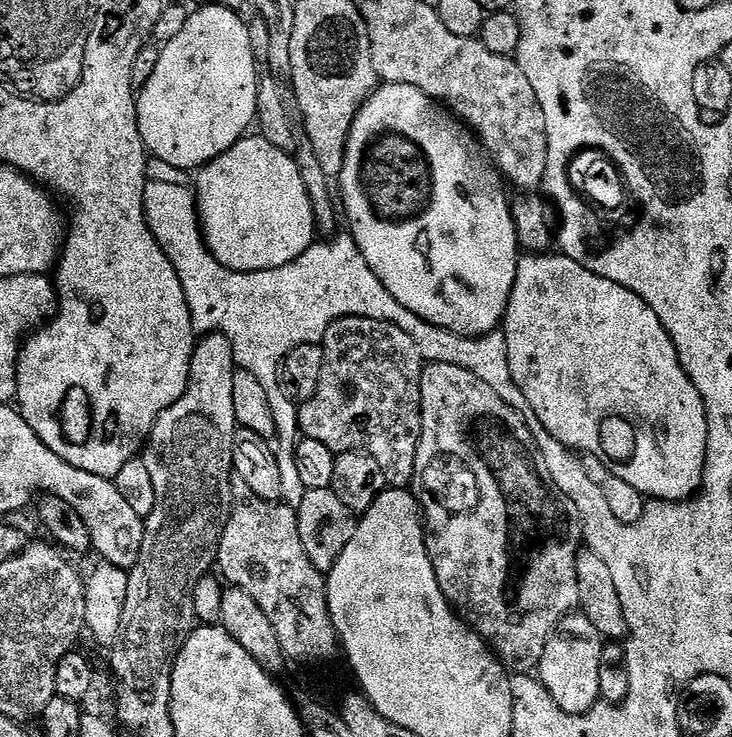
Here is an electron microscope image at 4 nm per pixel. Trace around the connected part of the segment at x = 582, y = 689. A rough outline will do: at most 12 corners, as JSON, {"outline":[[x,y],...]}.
{"outline":[[583,614],[567,616],[538,679],[566,714],[600,700],[606,641]]}

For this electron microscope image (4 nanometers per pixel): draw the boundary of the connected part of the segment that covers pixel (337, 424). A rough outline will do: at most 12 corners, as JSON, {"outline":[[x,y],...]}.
{"outline":[[343,316],[300,431],[417,479],[425,365],[398,326]]}

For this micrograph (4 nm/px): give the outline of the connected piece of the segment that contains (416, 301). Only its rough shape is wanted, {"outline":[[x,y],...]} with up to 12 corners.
{"outline":[[414,86],[354,118],[339,199],[370,270],[459,336],[501,327],[505,181]]}

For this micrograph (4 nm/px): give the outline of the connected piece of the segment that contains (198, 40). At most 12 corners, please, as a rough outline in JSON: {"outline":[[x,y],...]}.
{"outline":[[197,7],[136,98],[145,149],[199,170],[249,135],[239,11]]}

